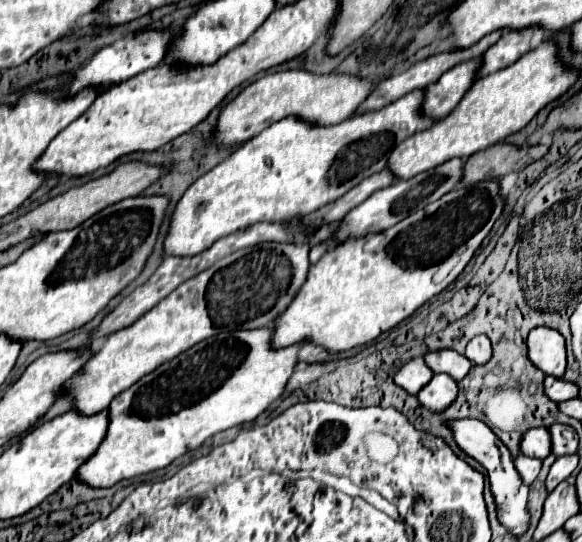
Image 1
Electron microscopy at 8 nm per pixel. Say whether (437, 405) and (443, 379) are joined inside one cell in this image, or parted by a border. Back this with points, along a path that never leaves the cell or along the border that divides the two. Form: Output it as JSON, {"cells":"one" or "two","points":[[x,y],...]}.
{"cells":"one","points":[[441,392]]}

